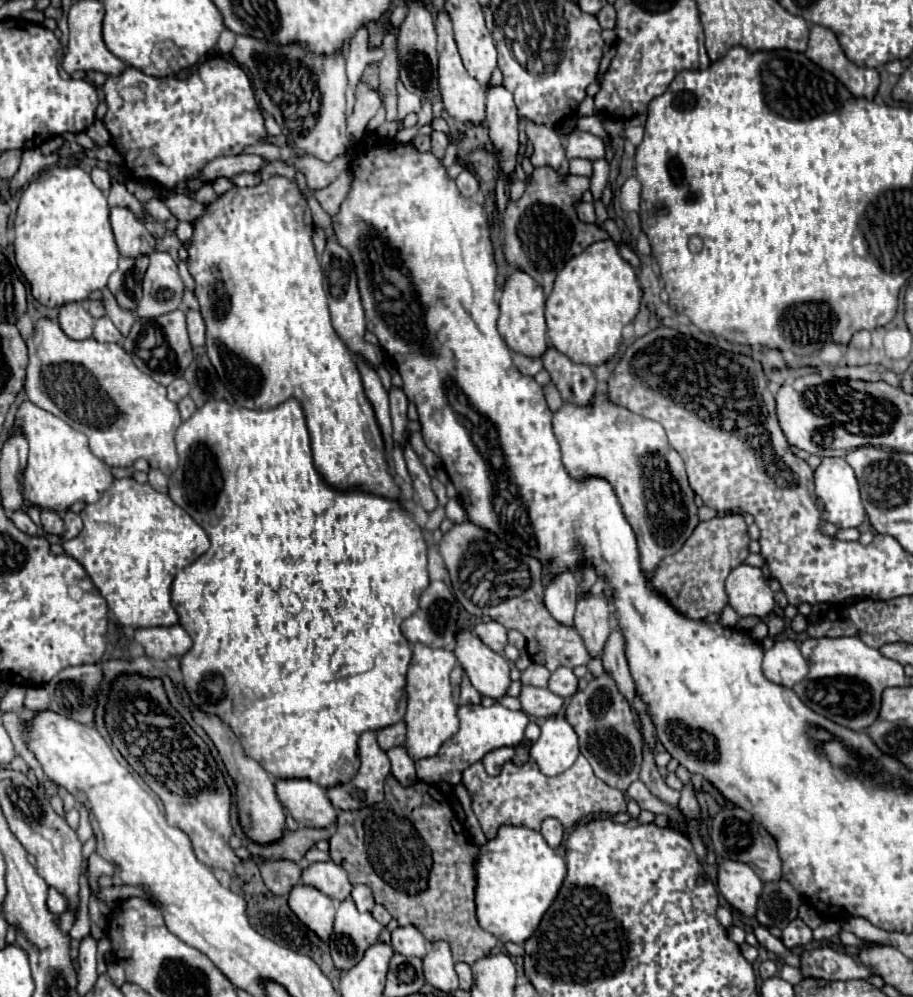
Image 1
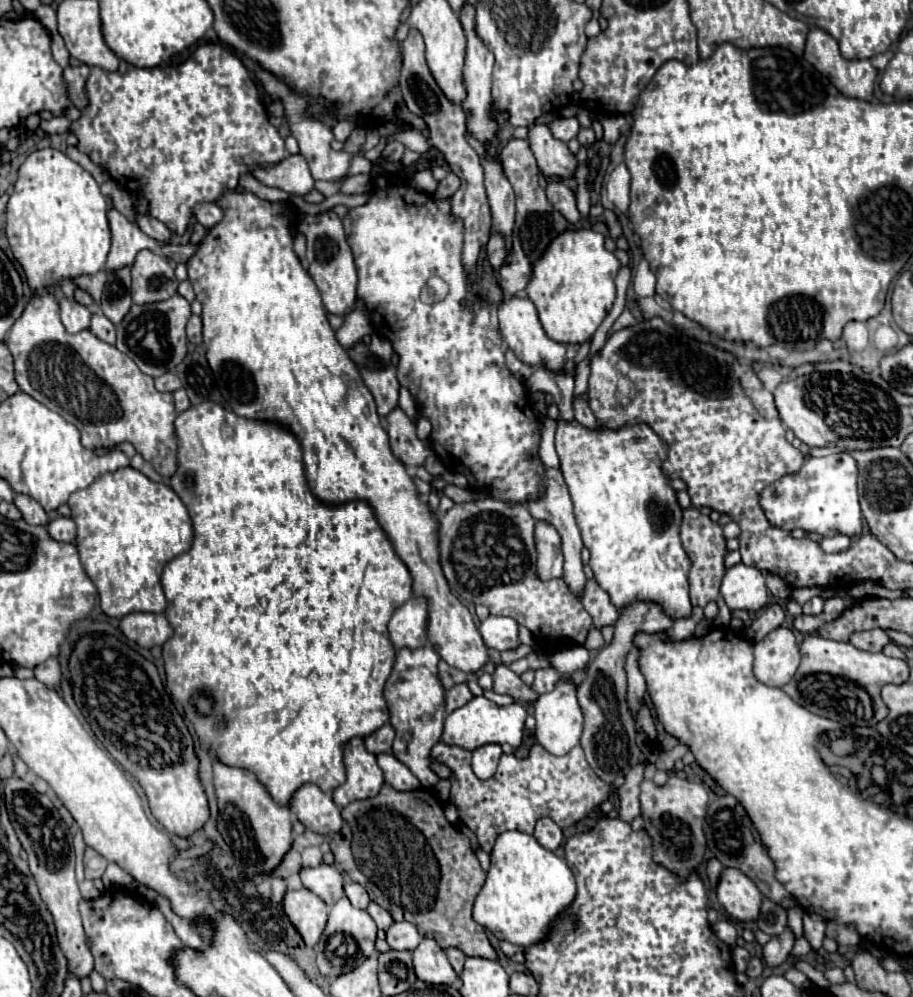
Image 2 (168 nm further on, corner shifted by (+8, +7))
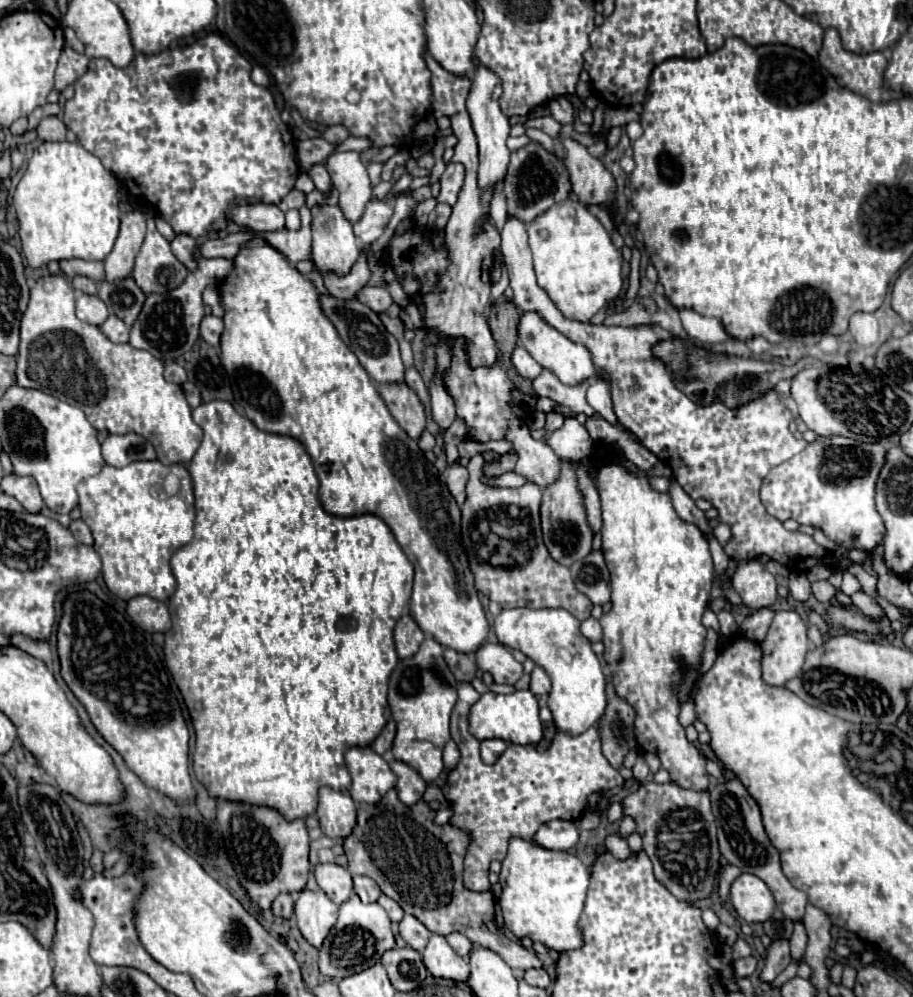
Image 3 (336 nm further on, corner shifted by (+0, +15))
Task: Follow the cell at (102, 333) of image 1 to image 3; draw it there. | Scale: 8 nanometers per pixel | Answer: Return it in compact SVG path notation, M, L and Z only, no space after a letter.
M110 315L110 317L100 325L100 329L102 329L102 333L104 333L112 343L128 343L130 329L128 329L128 325L126 325L122 319Z

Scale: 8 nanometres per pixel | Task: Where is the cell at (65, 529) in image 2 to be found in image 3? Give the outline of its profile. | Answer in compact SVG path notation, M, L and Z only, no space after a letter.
M82 519L72 521L72 523L70 523L70 531L72 531L72 535L76 537L76 541L80 541L80 543L84 543L84 545L94 545L92 533L90 533L88 525L86 525Z

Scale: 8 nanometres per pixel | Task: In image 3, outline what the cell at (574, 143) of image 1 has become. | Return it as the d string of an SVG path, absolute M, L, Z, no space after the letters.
M556 97L550 101L550 113L552 117L562 123L562 125L572 125L574 121L574 111L572 111L572 103L566 97Z

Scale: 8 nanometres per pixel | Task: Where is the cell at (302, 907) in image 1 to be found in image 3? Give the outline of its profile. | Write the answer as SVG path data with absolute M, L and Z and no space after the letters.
M304 889L296 899L294 915L304 939L320 949L338 919L338 905L334 905L322 891Z

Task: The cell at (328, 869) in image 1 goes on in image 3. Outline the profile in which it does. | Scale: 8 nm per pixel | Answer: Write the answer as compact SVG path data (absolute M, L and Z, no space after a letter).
M324 863L318 865L314 871L314 877L318 881L318 887L336 903L342 905L350 899L352 891L352 877L348 869L336 865L336 863Z

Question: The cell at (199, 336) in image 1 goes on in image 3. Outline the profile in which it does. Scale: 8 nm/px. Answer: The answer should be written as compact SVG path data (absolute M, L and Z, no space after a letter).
M206 315L206 317L202 319L202 325L200 325L200 335L202 335L202 339L204 339L208 345L212 345L212 347L218 349L222 329L224 329L224 323L222 323L220 317Z

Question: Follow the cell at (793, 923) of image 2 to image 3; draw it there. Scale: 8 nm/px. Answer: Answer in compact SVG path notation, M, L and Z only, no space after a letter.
M796 923L794 925L794 933L792 933L792 939L790 939L790 953L792 953L792 959L794 961L802 961L804 957L804 949L806 949L806 929L802 923Z

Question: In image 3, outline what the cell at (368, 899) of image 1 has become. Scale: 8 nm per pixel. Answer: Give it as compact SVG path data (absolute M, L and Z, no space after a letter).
M352 875L352 879L354 879L354 891L364 903L374 903L380 897L382 891L374 879L364 875Z

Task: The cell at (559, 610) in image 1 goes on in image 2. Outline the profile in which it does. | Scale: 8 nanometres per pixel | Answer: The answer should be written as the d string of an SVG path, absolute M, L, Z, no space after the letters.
M536 523L536 551L538 551L538 577L542 581L562 577L562 549L560 537L552 525Z

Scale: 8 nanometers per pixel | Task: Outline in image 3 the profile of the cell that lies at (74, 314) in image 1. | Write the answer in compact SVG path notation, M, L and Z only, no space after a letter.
M80 295L76 299L76 315L90 325L102 325L108 319L108 309L98 295Z

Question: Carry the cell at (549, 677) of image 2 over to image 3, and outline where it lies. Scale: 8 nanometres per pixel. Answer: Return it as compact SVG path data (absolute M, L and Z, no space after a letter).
M534 667L532 671L532 679L530 679L530 691L538 697L550 691L550 677L546 675L546 671L542 667Z

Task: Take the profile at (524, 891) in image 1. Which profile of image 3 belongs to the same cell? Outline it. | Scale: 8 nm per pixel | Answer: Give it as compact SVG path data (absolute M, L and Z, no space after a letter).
M526 839L510 841L508 855L502 861L500 911L506 927L516 937L530 937L544 943L548 949L564 953L584 945L578 927L584 897L590 883L590 869L568 851L550 851Z

